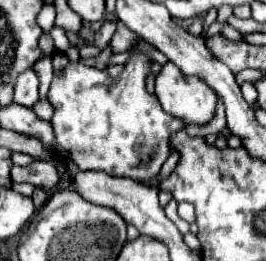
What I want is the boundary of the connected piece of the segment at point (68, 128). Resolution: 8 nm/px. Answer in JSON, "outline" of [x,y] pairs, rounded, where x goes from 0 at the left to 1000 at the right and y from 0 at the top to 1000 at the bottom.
{"outline":[[[504,203],[474,241],[466,272],[421,303],[398,272],[346,264],[293,241],[256,241],[218,295],[195,303],[180,387],[203,410],[203,441],[188,456],[188,479],[211,510],[211,556],[233,579],[256,579],[271,617],[293,632],[293,648],[376,648],[414,670],[459,670],[511,693],[564,693],[602,663],[609,625],[639,594],[639,510],[684,494],[684,464],[662,464],[662,448],[639,448],[602,418],[602,387],[586,387],[586,364],[564,364],[549,349],[549,295],[571,257],[571,226],[541,203]]]}

